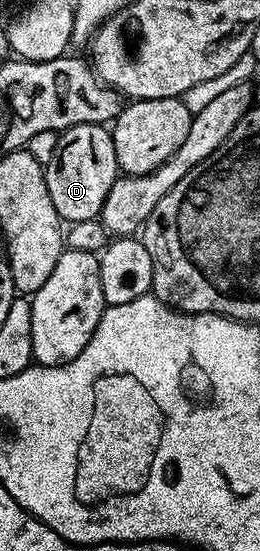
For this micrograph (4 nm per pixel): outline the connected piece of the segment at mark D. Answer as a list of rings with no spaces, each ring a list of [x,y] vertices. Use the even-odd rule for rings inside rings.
[[[77,125],[61,130],[54,153],[44,168],[48,193],[58,217],[71,224],[95,220],[120,171],[111,130],[106,125]]]

